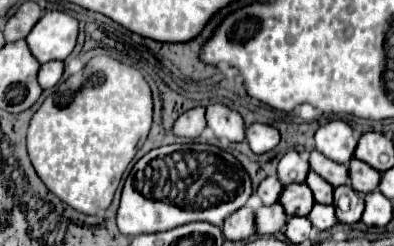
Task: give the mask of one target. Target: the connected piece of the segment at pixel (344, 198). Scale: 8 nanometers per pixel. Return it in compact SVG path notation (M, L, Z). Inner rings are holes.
M339 186L335 188L335 210L339 222L359 222L361 214L365 210L365 200L357 196L357 192L351 186Z

